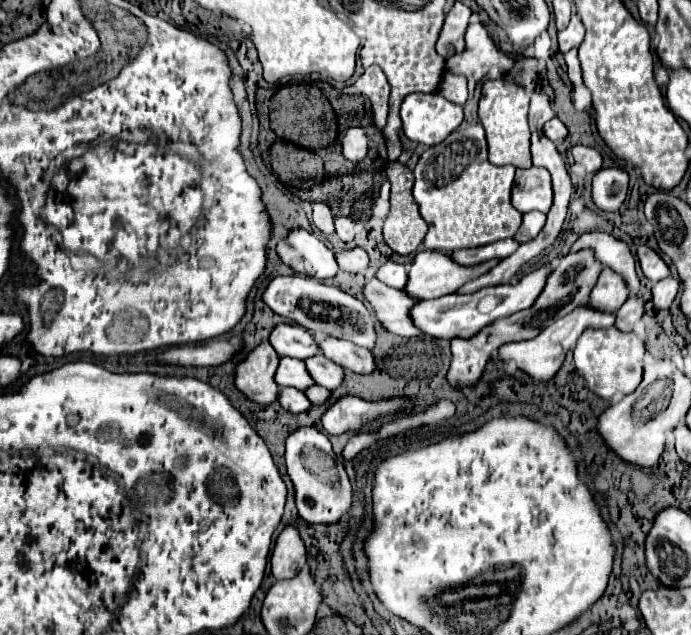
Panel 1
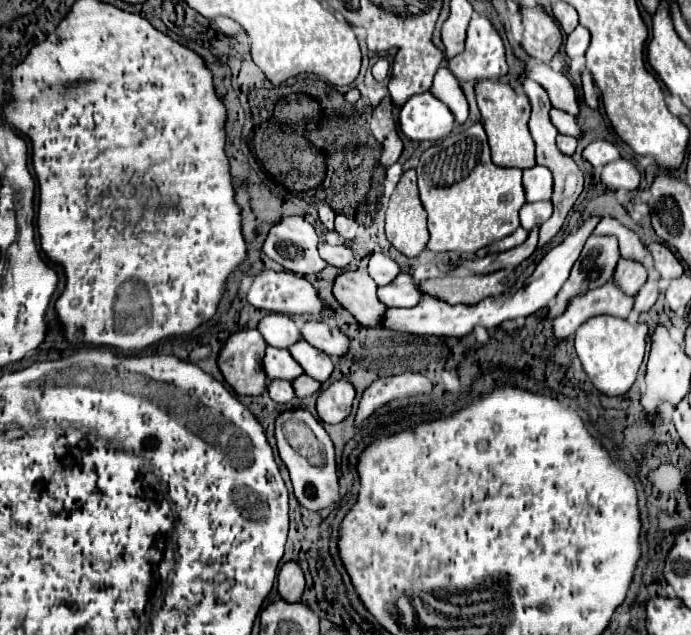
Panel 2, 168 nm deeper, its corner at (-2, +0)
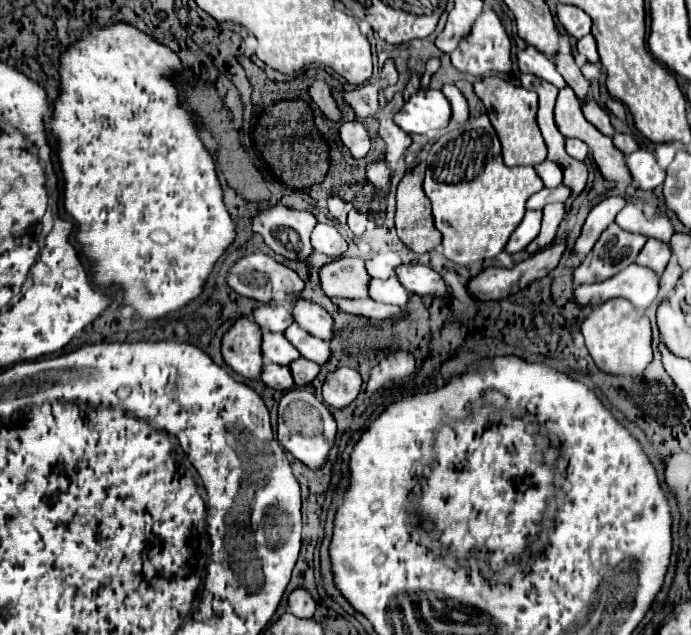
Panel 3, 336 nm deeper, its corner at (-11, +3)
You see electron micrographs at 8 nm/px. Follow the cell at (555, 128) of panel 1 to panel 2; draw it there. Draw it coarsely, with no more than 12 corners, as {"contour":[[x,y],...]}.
{"contour":[[565,134],[557,136],[557,148],[565,154],[573,154],[577,140]]}

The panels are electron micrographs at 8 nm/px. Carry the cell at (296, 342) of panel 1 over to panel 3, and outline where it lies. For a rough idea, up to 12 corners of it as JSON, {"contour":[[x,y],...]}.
{"contour":[[260,303],[254,321],[268,331],[284,333],[294,323],[284,305]]}

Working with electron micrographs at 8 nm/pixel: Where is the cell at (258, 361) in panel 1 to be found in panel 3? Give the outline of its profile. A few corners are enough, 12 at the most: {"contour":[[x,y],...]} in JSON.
{"contour":[[238,317],[222,357],[244,379],[262,373],[262,329]]}

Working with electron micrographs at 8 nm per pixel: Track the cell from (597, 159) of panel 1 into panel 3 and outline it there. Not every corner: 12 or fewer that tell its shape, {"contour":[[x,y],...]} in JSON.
{"contour":[[616,133],[612,139],[624,155],[638,151],[632,135]]}

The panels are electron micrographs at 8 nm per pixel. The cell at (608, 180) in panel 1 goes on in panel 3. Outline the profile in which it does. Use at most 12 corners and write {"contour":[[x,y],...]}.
{"contour":[[650,151],[628,155],[636,189],[656,189],[666,173]]}

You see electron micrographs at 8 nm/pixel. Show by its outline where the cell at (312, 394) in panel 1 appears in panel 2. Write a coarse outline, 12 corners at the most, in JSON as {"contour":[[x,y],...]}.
{"contour":[[303,374],[293,380],[297,398],[315,394],[321,388],[317,380]]}

